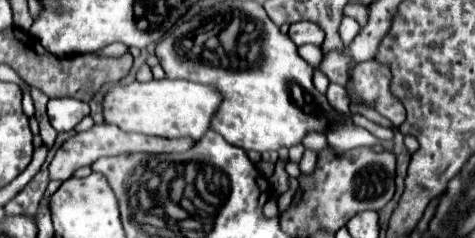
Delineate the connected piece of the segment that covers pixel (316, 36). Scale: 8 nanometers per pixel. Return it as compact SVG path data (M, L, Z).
M306 20L292 24L288 30L288 36L296 46L302 46L302 44L322 46L322 42L324 42L324 30L312 22L306 22Z

